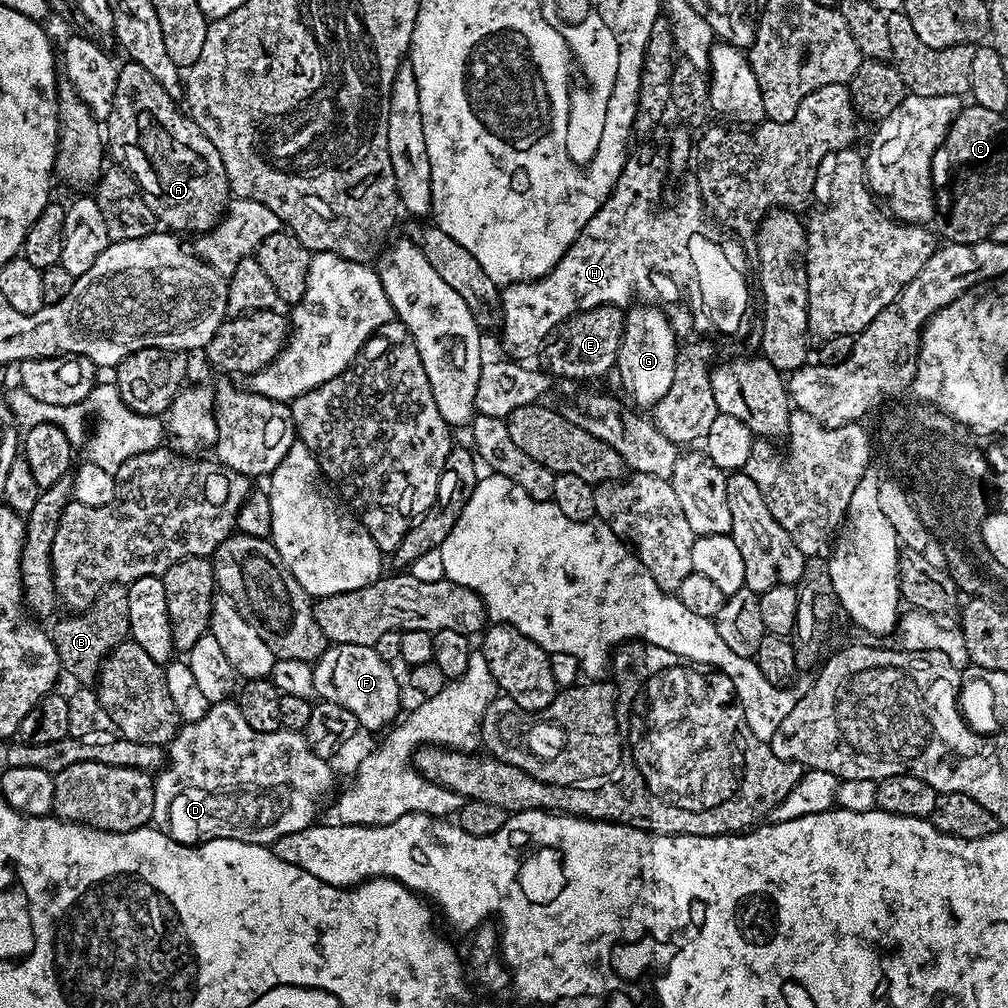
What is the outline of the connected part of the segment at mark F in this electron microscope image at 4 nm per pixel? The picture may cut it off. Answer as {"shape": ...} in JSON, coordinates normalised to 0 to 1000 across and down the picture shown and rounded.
{"shape":[[[329,639],[310,659],[312,685],[317,694],[343,700],[358,723],[381,724],[398,709],[397,679],[389,664],[390,660],[377,653],[370,641]]]}

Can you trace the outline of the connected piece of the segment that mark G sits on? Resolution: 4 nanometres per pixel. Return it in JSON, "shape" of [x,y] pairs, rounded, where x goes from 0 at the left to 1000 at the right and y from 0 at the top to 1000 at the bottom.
{"shape":[[[624,305],[619,315],[619,334],[611,356],[610,368],[615,369],[615,381],[620,389],[618,392],[632,406],[643,407],[657,396],[661,387],[665,387],[665,379],[669,377],[673,352],[670,333],[672,330],[669,328],[668,318],[664,315],[662,317],[655,311],[654,305],[631,305]]]}

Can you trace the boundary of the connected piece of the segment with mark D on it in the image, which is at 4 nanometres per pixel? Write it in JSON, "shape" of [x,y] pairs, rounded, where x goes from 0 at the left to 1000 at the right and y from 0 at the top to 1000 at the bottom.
{"shape":[[[214,696],[206,703],[206,707],[200,712],[184,717],[175,727],[171,737],[165,742],[165,757],[153,770],[153,804],[150,816],[159,824],[164,825],[173,835],[178,837],[189,837],[191,839],[202,836],[203,833],[235,833],[236,835],[248,835],[249,837],[273,838],[276,831],[284,827],[290,827],[296,823],[304,823],[310,817],[314,816],[313,805],[321,794],[321,789],[329,782],[329,761],[326,755],[321,754],[302,735],[297,726],[257,726],[252,724],[240,712],[240,704],[234,696]]]}

